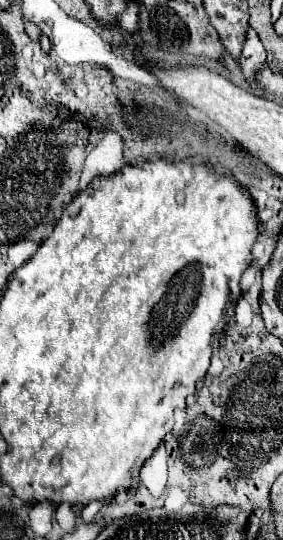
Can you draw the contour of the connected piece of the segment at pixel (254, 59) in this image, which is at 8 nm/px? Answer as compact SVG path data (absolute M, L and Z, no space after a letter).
M249 26L245 32L243 48L241 48L241 68L245 70L243 74L253 90L261 90L261 86L257 86L253 80L253 74L255 74L255 70L261 68L261 64L265 64L265 48L263 48L257 32L253 32L253 28Z

